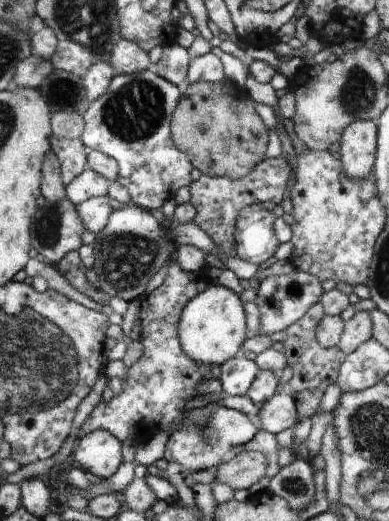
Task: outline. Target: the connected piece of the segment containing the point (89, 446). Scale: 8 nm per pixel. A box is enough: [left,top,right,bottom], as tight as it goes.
[73,430,125,480]

